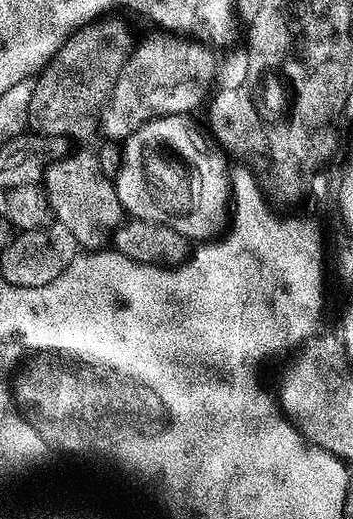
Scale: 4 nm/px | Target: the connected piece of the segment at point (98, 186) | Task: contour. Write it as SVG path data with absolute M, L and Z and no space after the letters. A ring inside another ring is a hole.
M74 153L63 156L53 163L47 164L44 169L45 192L50 198L50 208L56 221L59 221L76 240L82 245L98 245L102 240L109 238L118 228L124 217L124 210L118 197L114 194L114 186L98 174L98 165L90 153Z

